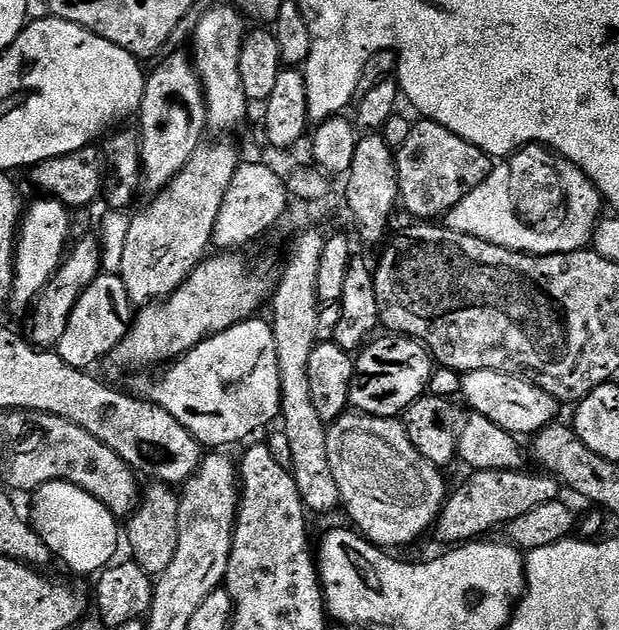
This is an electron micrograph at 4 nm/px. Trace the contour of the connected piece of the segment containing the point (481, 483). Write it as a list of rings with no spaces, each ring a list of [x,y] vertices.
[[[519,469],[512,471],[477,471],[470,473],[466,479],[466,483],[462,484],[454,493],[446,500],[442,511],[438,514],[438,522],[436,524],[436,532],[438,531],[438,539],[442,543],[450,543],[446,545],[461,545],[471,541],[481,540],[489,531],[505,528],[507,523],[516,521],[516,517],[524,517],[524,513],[532,513],[532,509],[538,508],[539,505],[548,505],[548,501],[556,501],[560,498],[560,483],[554,475],[550,473],[541,473],[537,475],[534,471],[526,471],[527,469]]]

